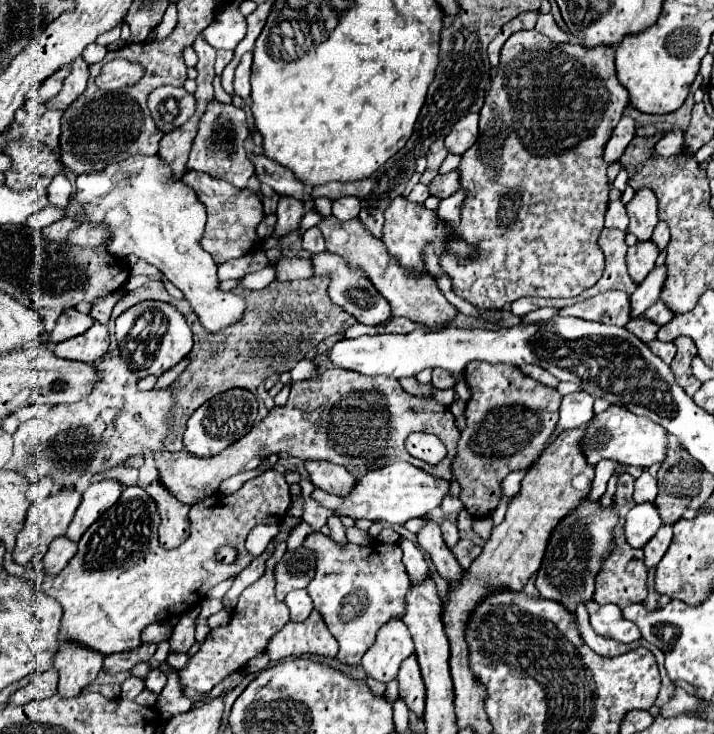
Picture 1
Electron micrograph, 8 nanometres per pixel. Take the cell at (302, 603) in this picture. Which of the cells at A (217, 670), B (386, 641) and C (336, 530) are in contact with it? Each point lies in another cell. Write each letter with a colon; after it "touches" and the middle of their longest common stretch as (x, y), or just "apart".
A: touches (287, 609)
B: apart
C: apart

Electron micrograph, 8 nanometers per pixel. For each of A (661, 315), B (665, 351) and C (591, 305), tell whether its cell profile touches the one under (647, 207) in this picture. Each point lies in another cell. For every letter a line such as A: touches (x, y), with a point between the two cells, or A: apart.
A: apart
B: apart
C: apart

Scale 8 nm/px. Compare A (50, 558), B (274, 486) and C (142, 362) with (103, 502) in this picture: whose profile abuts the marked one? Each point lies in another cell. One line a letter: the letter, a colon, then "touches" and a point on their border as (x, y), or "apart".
A: touches (70, 539)
B: touches (99, 516)
C: apart

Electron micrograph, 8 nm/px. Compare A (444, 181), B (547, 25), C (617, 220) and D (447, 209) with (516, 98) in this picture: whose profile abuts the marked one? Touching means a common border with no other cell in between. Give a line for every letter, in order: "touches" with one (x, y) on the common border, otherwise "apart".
A: touches (458, 179)
B: touches (550, 39)
C: touches (605, 214)
D: touches (461, 208)

